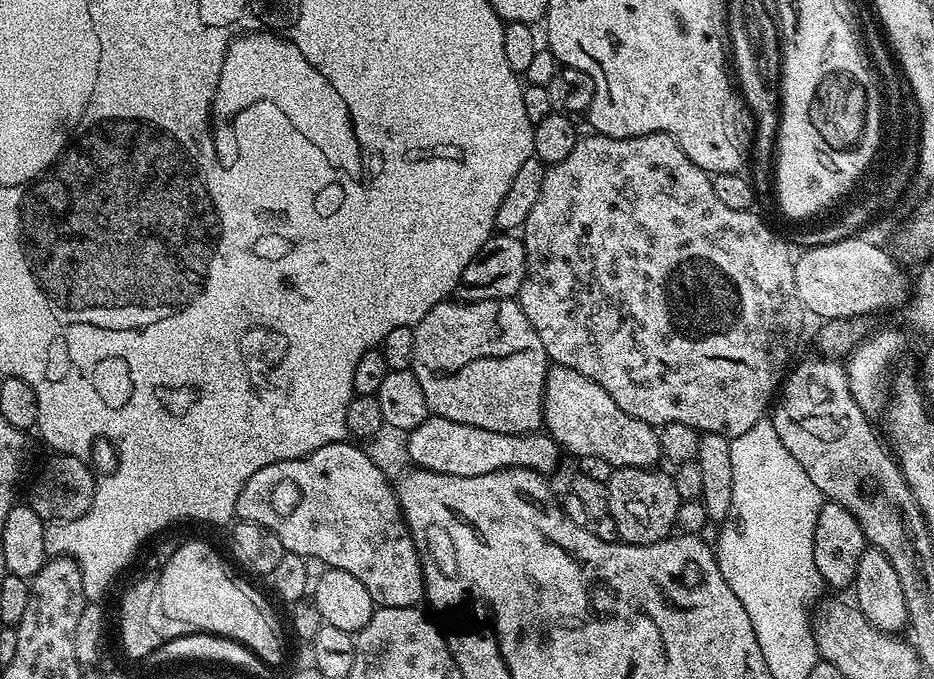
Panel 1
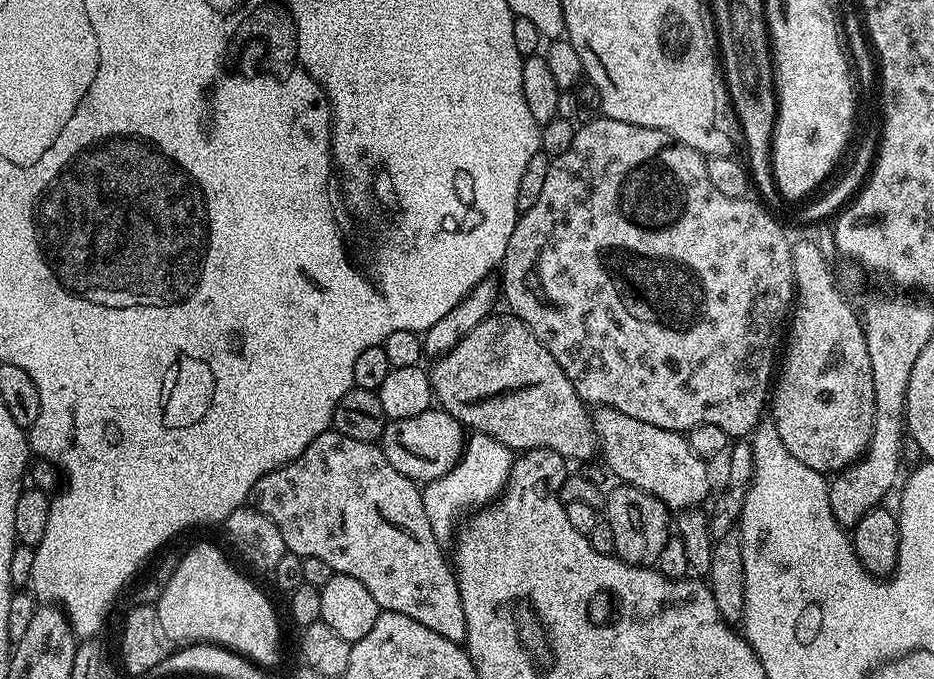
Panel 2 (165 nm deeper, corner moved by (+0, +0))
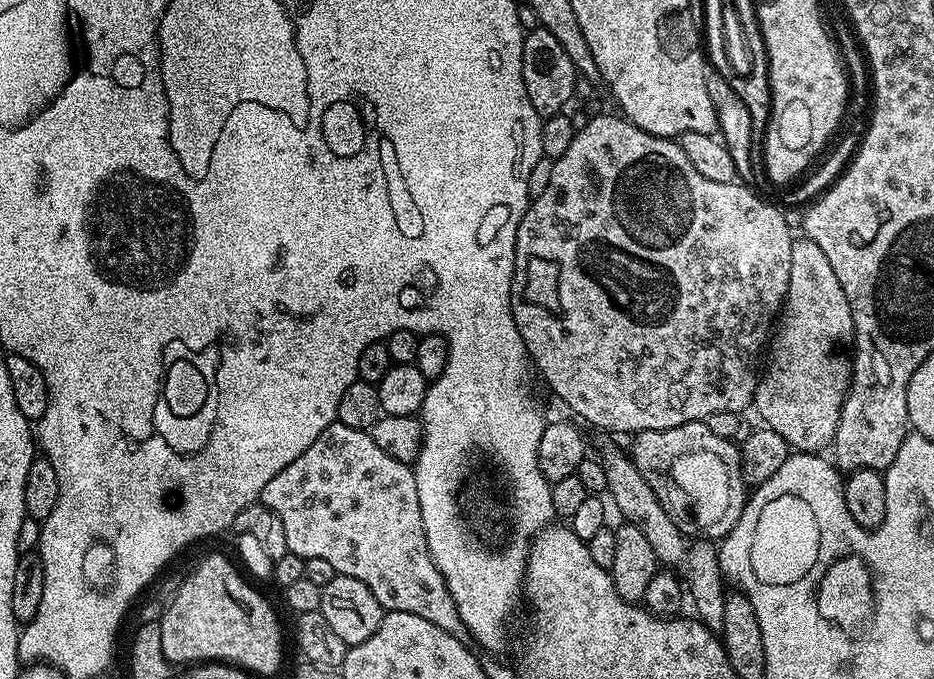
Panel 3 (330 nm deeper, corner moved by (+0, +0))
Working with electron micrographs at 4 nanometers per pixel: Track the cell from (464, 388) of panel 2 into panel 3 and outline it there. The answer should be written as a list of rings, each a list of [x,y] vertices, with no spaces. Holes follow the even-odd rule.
[[[608,452],[605,456],[601,455],[599,461],[606,470],[607,495],[612,495],[617,510],[624,515],[623,519],[638,530],[642,530],[646,542],[650,542],[656,559],[661,565],[672,570],[679,569],[688,557],[689,541],[685,533],[681,532],[680,526],[672,521],[662,502],[658,502],[654,490],[650,490],[650,482],[646,482],[646,478],[638,474],[631,455],[624,453],[623,456],[620,452]]]

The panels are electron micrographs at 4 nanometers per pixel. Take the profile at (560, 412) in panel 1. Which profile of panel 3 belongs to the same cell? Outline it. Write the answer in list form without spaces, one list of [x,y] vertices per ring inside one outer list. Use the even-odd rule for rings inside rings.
[[[691,420],[670,430],[646,430],[635,433],[630,455],[638,474],[650,482],[650,490],[662,502],[672,521],[680,526],[681,532],[696,538],[711,538],[719,542],[731,532],[740,520],[746,503],[746,485],[740,469],[740,449],[733,441],[718,438],[703,420]]]

